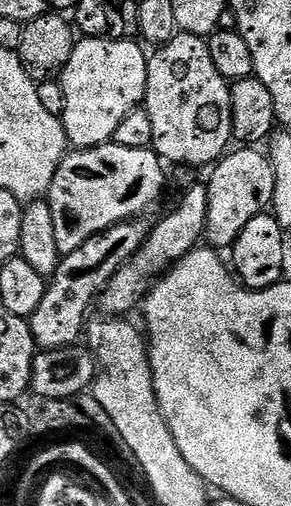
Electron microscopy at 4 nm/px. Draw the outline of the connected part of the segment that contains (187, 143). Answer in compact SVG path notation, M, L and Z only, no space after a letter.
M177 33L169 43L157 46L153 51L156 52L151 52L148 61L148 80L142 104L144 110L150 113L150 125L154 129L151 150L168 165L185 163L188 167L207 168L215 164L233 142L230 113L232 88L229 80L224 79L222 73L218 73L218 69L214 69L210 49L201 36Z

